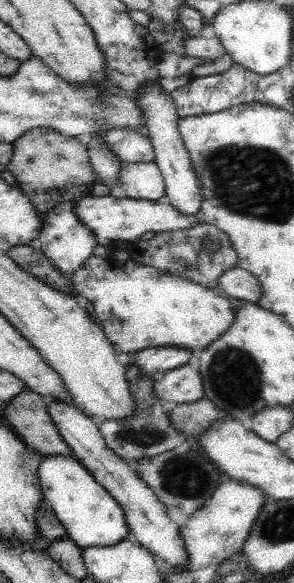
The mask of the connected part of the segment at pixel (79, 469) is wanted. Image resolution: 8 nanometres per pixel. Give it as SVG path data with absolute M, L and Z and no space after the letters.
M43 456L38 474L47 504L41 506L37 521L46 542L58 543L70 539L83 548L108 547L131 537L125 511L76 458Z

